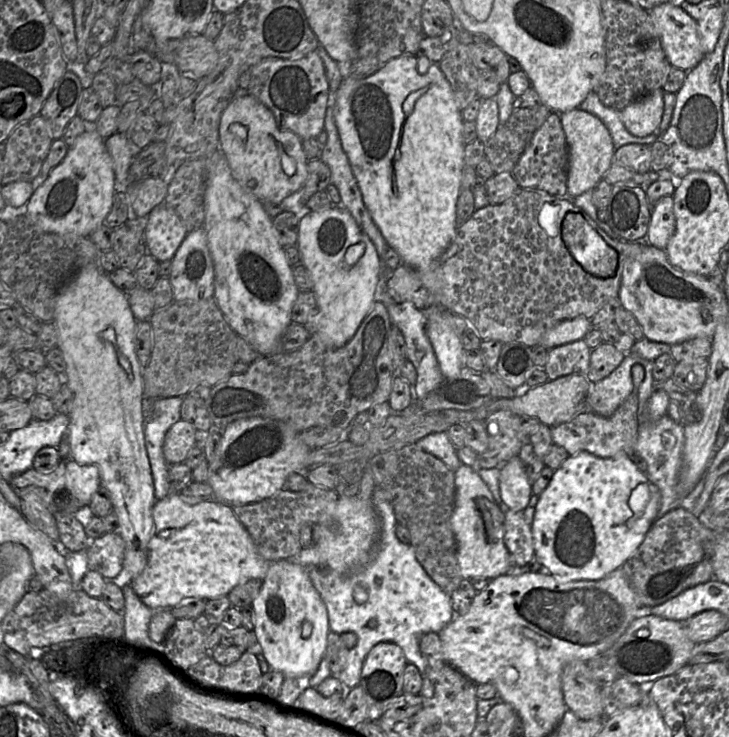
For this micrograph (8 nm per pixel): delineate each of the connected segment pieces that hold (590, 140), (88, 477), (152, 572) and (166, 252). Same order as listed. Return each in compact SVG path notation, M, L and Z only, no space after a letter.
M576 108L560 114L560 120L568 146L567 196L574 198L592 190L604 177L615 160L616 148L608 129L595 115Z
M73 460L65 464L69 487L81 502L81 507L88 507L92 495L101 486L99 469L95 465L80 465Z
M170 493L167 497L154 503L152 515L153 533L148 544L147 563L143 571L130 582L136 595L151 610L171 609L187 598L202 598L203 600L210 600L218 596L225 596L228 595L235 586L244 581L249 579L262 580L265 577L270 563L259 556L251 536L237 519L230 505L221 501L204 501L197 504L189 504L184 501L178 493Z
M166 203L156 206L146 217L144 238L147 253L158 262L171 261L187 234L178 214Z

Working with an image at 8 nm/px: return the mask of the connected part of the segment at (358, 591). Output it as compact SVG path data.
M375 486L371 502L379 517L380 531L370 561L347 575L340 575L322 565L309 571L311 582L325 604L330 630L339 635L353 632L357 636L357 643L349 650L344 668L338 675L331 675L335 676L347 689L359 685L364 660L369 651L380 642L393 642L400 646L407 662L414 664L423 675L428 666L419 648L421 636L429 632L439 634L455 616L451 596L443 592L429 577L417 561L412 546L405 545L398 540L395 534L397 521L393 508L386 498L386 492Z

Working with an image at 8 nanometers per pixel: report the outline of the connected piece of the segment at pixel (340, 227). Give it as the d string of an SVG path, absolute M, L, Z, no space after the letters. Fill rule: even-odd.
M344 208L309 211L299 221L296 244L301 263L310 273L317 308L304 324L311 334L316 334L330 348L343 347L355 335L368 315L379 279L381 261L370 238L360 229L353 216ZM356 243L364 243L363 256L354 265L347 265L345 253Z

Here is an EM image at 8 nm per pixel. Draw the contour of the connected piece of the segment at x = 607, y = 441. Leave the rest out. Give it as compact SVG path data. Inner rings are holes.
M634 386L633 392L609 417L583 409L571 420L551 427L552 441L554 444L565 448L570 456L581 451L589 452L601 458L612 458L619 452L631 455L635 452L638 437L638 401L639 395Z

